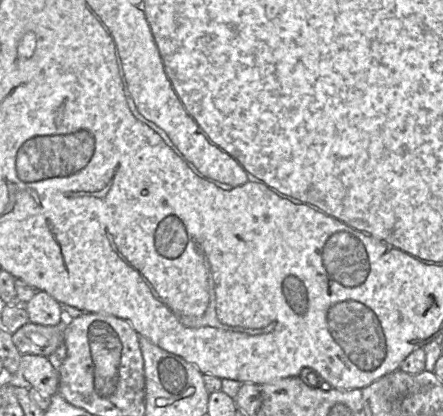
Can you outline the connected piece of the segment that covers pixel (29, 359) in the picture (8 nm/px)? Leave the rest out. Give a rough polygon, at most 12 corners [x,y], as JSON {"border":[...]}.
{"border":[[24,354],[19,381],[51,397],[59,372],[46,356]]}

